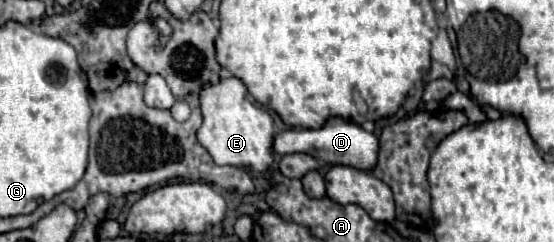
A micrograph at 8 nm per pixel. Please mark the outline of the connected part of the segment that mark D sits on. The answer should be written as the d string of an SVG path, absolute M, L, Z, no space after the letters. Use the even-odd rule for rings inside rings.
M330 118L318 130L284 130L274 140L274 150L278 154L294 154L304 152L316 156L328 164L344 164L360 170L372 170L376 166L376 152L378 152L378 138L366 130L362 130L354 122L346 122L342 118Z

